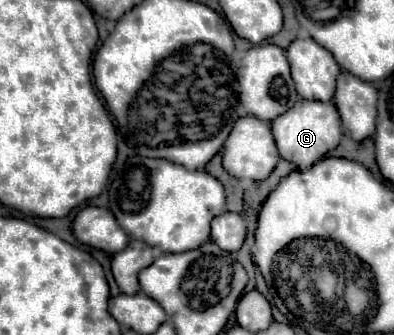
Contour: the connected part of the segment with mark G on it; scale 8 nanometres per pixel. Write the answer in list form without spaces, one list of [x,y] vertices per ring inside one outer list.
[[[299,100],[299,104],[289,108],[283,116],[279,116],[279,120],[271,122],[271,130],[281,158],[297,164],[297,168],[311,168],[327,152],[335,150],[343,138],[341,118],[333,102],[325,104],[315,100]]]

